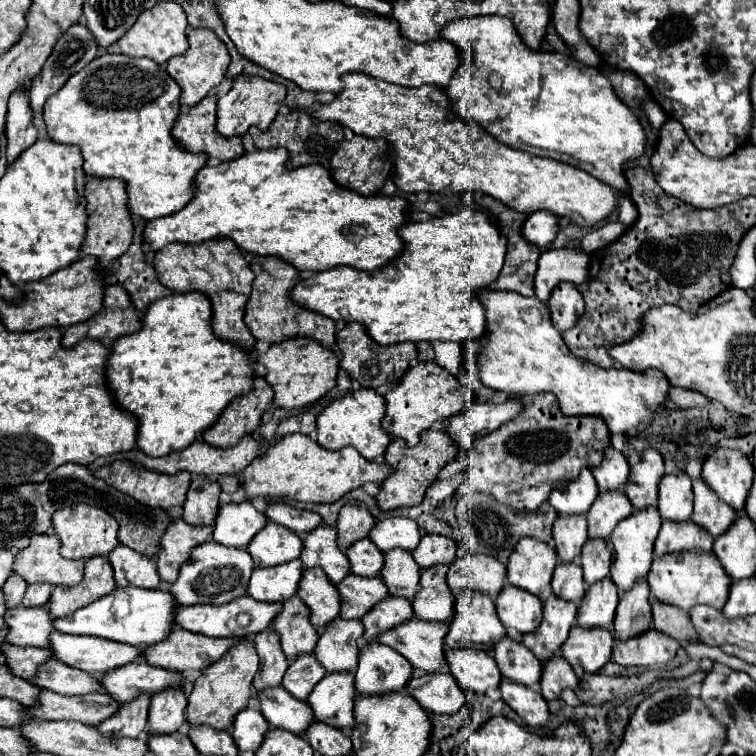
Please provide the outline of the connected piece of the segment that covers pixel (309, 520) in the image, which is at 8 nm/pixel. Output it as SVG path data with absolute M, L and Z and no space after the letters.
M270 503L270 507L266 509L266 517L278 525L292 529L298 535L308 535L312 529L322 525L322 517L318 513L296 509L288 503Z

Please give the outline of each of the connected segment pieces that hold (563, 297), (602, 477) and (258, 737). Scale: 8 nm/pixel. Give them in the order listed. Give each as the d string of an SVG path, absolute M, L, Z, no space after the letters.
M574 283L556 285L556 289L552 291L552 295L550 295L546 305L550 309L552 323L554 323L554 327L558 331L566 331L572 325L576 325L576 321L584 313L584 299L576 291Z
M608 447L606 453L604 453L604 461L598 467L594 467L592 473L596 477L600 493L604 493L604 491L622 491L624 483L628 483L630 467L628 467L626 457L620 451Z
M244 709L234 719L232 737L240 751L256 751L258 745L264 741L264 735L268 729L270 729L270 725L260 711Z

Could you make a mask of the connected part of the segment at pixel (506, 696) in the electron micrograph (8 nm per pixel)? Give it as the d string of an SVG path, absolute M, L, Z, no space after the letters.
M512 681L500 683L502 699L522 717L522 721L530 729L544 729L550 721L548 703L536 689L528 689L524 685L516 685Z

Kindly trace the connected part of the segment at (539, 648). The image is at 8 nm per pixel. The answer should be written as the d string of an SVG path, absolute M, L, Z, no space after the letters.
M550 595L544 603L544 619L540 627L534 633L526 633L522 643L540 659L540 663L548 663L558 655L562 643L568 639L576 613L578 607L574 603Z

